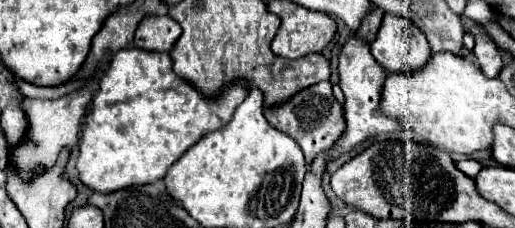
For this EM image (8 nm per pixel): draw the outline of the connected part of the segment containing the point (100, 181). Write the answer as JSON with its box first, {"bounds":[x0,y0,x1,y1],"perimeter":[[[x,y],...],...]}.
{"bounds":[77,16,249,194],"perimeter":[[[145,16],[135,32],[133,44],[137,48],[119,50],[103,72],[91,112],[85,116],[77,158],[81,182],[95,192],[107,194],[125,186],[151,184],[165,178],[169,166],[205,132],[227,124],[233,110],[249,94],[249,82],[237,80],[215,98],[207,98],[191,82],[179,78],[173,72],[167,52],[181,32],[181,26],[171,16]]]}

